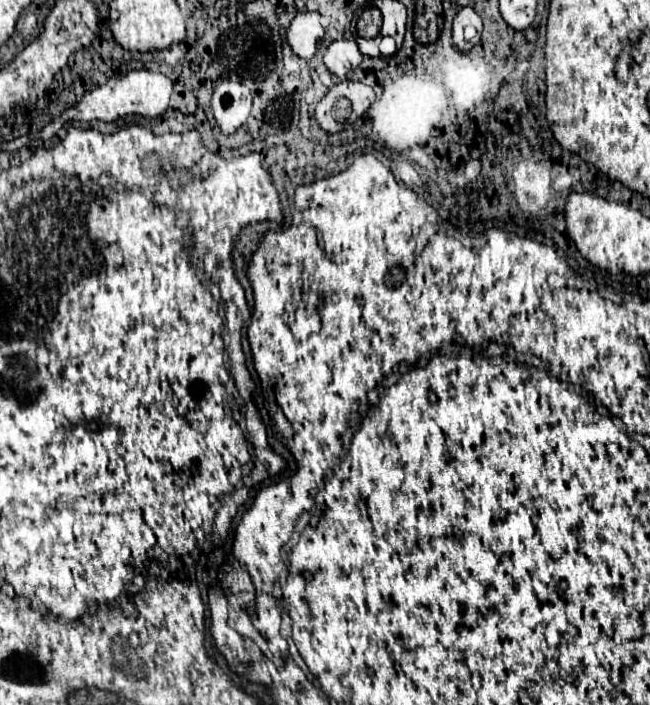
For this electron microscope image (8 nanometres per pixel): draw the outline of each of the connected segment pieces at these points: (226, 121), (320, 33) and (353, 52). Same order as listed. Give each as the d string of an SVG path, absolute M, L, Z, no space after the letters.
M225 80L215 88L211 108L221 132L233 134L251 112L251 92L241 82Z
M319 12L297 14L287 30L287 42L291 50L305 60L311 60L315 56L323 38L325 38L325 28L321 26Z
M335 40L333 44L329 44L327 52L325 52L325 66L329 68L331 74L345 78L349 76L363 60L363 54L357 48L355 40Z

